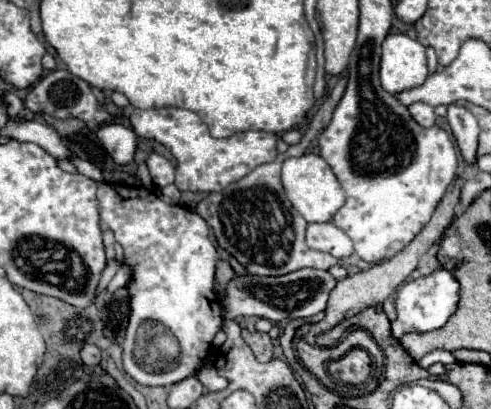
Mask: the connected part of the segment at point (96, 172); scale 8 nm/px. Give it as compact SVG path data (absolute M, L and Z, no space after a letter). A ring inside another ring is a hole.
M74 155L73 158L70 158L69 160L77 168L77 171L80 174L87 176L88 178L91 178L96 182L104 182L101 170L93 163L87 160L83 160Z

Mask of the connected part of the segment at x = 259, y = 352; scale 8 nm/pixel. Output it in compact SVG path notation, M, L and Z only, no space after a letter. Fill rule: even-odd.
M243 330L243 340L253 350L255 358L259 362L267 362L267 360L273 358L273 342L271 342L271 338L265 332L249 332L249 330Z

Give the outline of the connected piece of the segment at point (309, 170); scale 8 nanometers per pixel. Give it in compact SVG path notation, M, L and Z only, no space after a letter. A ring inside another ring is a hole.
M303 154L299 158L287 158L283 162L281 181L287 198L291 200L293 208L307 220L307 222L327 222L333 214L343 206L345 192L337 182L331 166L319 154Z

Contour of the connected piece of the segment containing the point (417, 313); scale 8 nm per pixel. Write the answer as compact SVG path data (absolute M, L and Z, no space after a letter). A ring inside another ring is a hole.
M435 270L425 278L407 282L395 296L395 306L397 306L397 320L391 322L391 332L395 338L401 338L405 332L427 332L441 328L451 312L455 312L457 300L459 300L459 284L447 270Z

